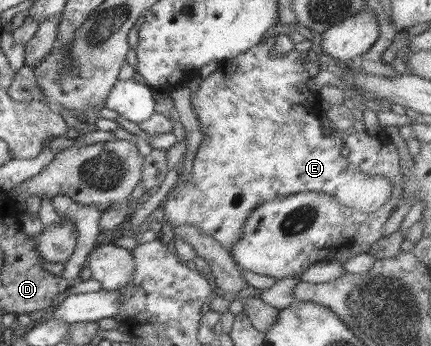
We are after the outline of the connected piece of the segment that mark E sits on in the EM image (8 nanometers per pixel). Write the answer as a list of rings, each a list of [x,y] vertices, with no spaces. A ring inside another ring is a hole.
[[[265,35],[258,45],[219,62],[215,72],[202,79],[198,90],[191,94],[191,110],[204,132],[200,133],[203,137],[192,160],[190,176],[185,181],[178,178],[173,191],[169,190],[162,200],[167,227],[194,225],[203,235],[228,249],[239,237],[239,230],[250,211],[275,196],[284,198],[297,192],[323,192],[363,213],[376,210],[389,197],[391,186],[383,176],[367,176],[348,164],[343,135],[326,126],[317,94],[305,88],[309,76],[301,63],[302,55],[292,49],[279,56],[270,56],[274,37]]]

